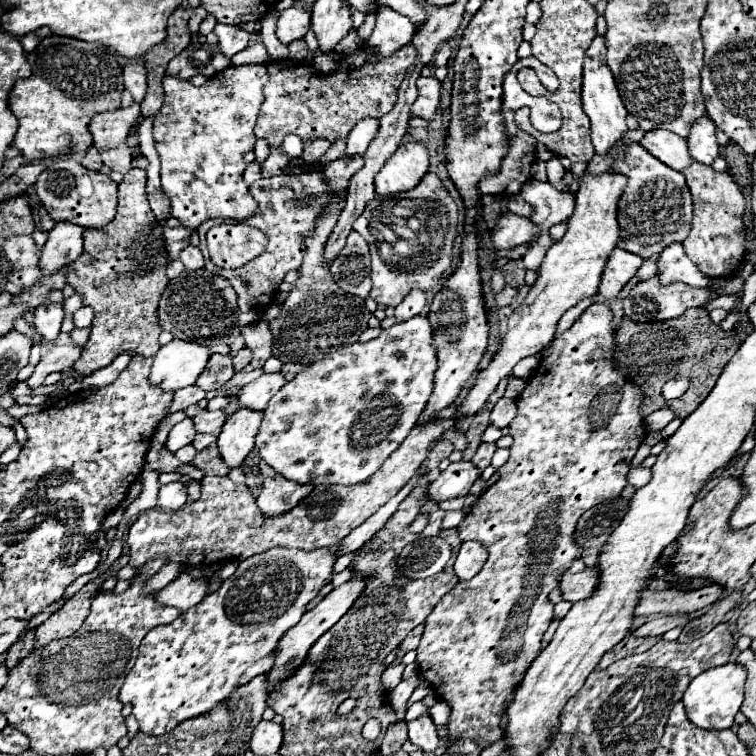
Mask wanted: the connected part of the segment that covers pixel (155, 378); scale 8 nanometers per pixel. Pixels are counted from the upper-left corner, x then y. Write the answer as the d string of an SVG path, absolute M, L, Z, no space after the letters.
M172 339L168 345L160 347L154 355L154 363L150 369L150 383L160 389L180 389L194 385L206 361L210 357L210 349L188 343L182 339Z

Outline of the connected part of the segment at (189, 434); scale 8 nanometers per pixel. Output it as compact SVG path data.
M186 417L184 421L180 421L180 423L176 423L176 425L172 427L172 431L170 431L170 435L168 435L168 441L166 441L166 449L174 453L174 451L178 451L180 447L192 443L194 435L196 435L196 431L194 431L194 421L192 421L190 417Z

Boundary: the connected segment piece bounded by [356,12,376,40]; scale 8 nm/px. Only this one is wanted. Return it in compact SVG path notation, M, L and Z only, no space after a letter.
M368 12L365 17L363 25L361 25L356 31L361 39L366 40L372 34L375 27L376 16L374 12Z

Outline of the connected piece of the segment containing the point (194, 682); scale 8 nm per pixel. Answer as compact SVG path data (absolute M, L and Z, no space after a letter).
M338 545L314 551L272 547L258 553L240 561L232 577L228 577L214 593L208 593L198 605L184 611L176 621L152 629L142 639L140 655L120 689L120 701L132 705L140 731L146 735L164 735L178 723L212 711L216 705L226 701L236 687L266 673L272 667L274 649L282 633L300 621L306 613L308 601L314 599L320 587L330 581L336 549Z

